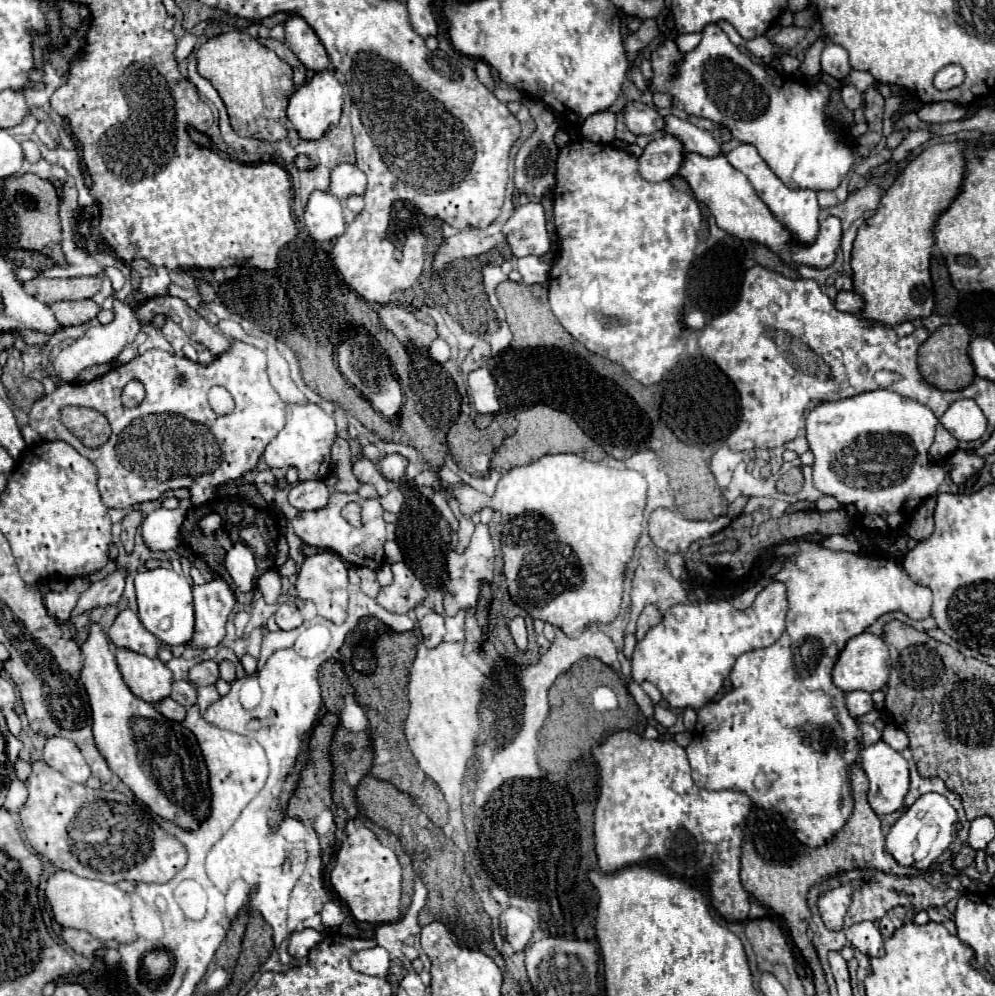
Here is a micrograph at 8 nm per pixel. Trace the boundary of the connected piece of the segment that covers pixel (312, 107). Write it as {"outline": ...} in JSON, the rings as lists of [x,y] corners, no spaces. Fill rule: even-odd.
{"outline":[[[325,70],[325,72],[313,74],[313,78],[309,78],[301,88],[295,90],[295,94],[289,100],[287,118],[295,126],[299,138],[317,140],[325,136],[327,130],[339,122],[341,108],[343,108],[343,88],[339,80],[333,76],[333,70]]]}

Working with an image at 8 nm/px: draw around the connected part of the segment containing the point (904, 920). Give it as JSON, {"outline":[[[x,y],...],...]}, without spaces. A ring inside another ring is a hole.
{"outline":[[[895,906],[891,908],[881,920],[879,920],[879,930],[885,938],[889,938],[897,928],[901,928],[903,924],[909,924],[913,920],[913,910],[907,906]]]}

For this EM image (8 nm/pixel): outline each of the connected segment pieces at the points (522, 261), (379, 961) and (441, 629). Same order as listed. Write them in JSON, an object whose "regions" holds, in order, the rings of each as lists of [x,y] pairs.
{"regions":[[[[523,256],[517,260],[517,270],[525,284],[545,284],[549,278],[549,268],[537,256]]],[[[381,946],[355,952],[351,958],[351,966],[357,972],[363,972],[369,976],[383,976],[383,978],[387,978],[387,974],[389,974],[389,962],[391,962],[389,952],[383,950]]],[[[429,612],[425,618],[419,620],[419,630],[429,648],[437,646],[445,636],[445,616],[437,612]]]]}

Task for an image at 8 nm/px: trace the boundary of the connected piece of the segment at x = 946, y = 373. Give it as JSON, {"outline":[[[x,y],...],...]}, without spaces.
{"outline":[[[955,324],[955,326],[939,326],[935,332],[929,334],[929,338],[921,344],[919,348],[919,374],[925,378],[927,384],[939,388],[939,390],[961,390],[965,388],[973,378],[975,378],[975,370],[973,364],[967,356],[967,346],[969,346],[969,330],[963,324]]]}

